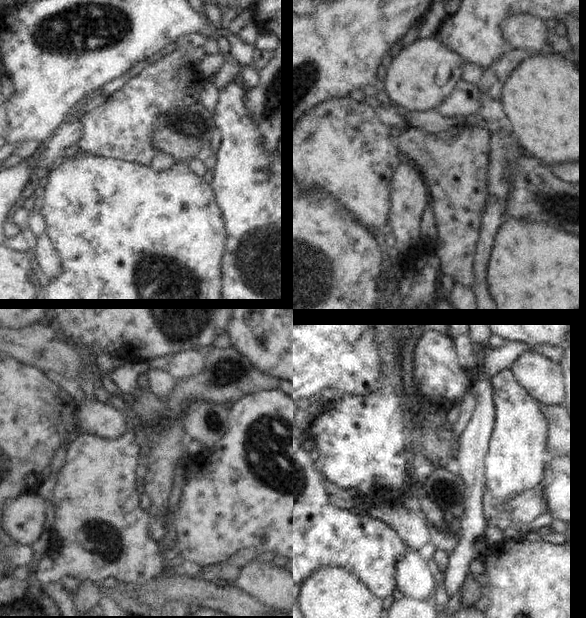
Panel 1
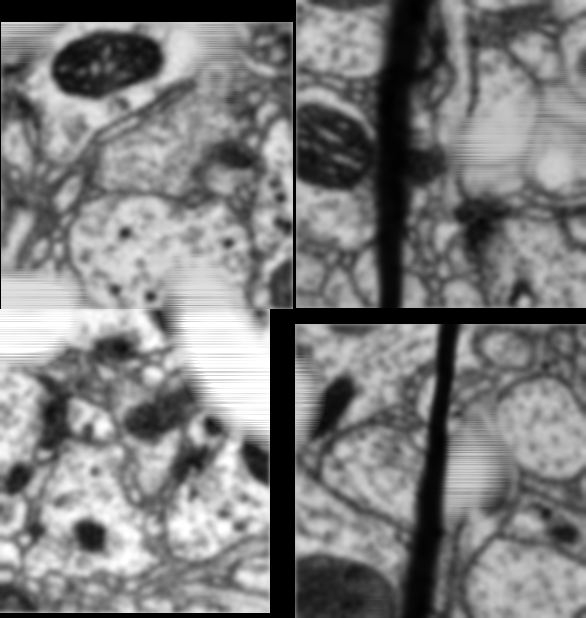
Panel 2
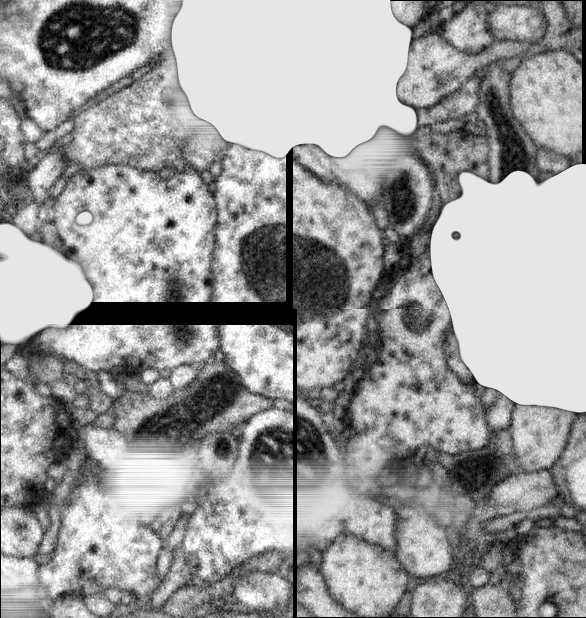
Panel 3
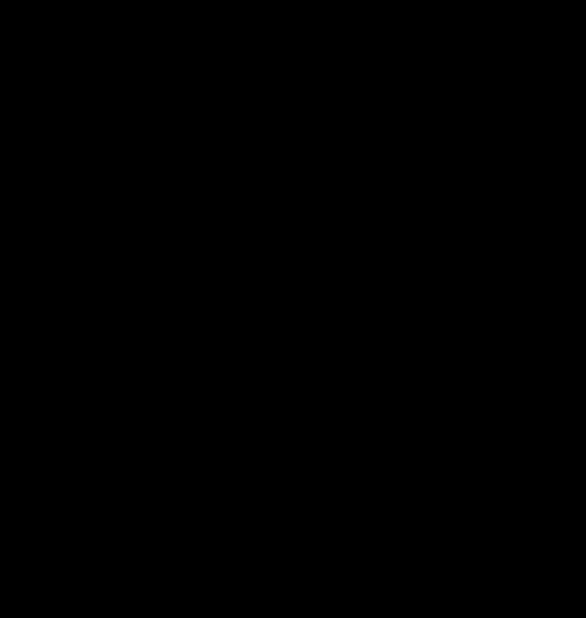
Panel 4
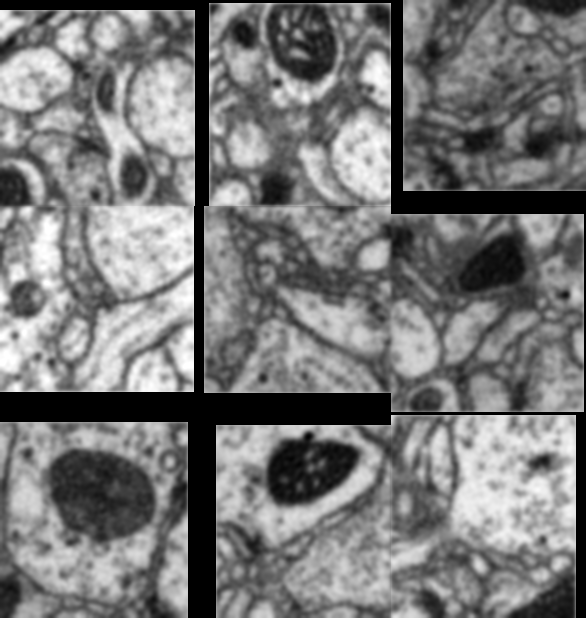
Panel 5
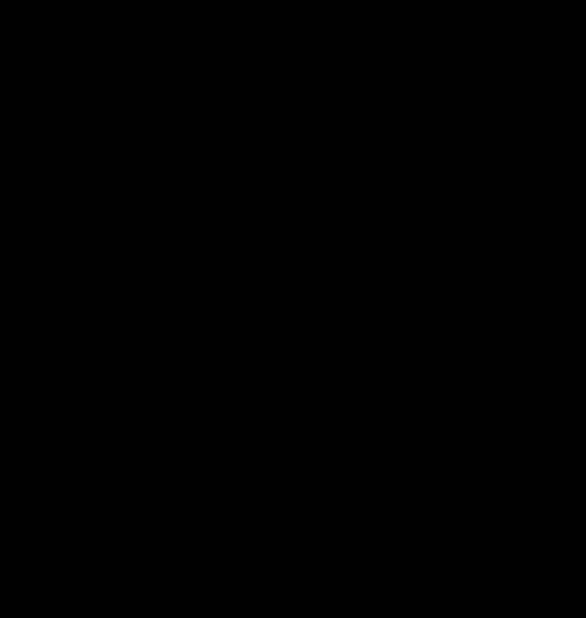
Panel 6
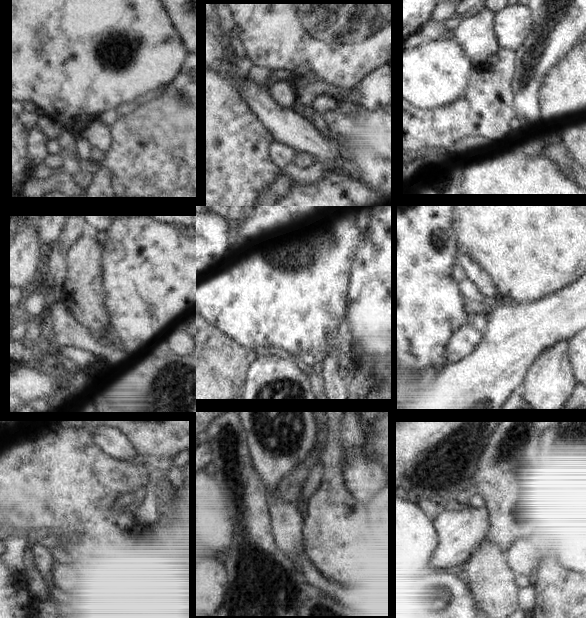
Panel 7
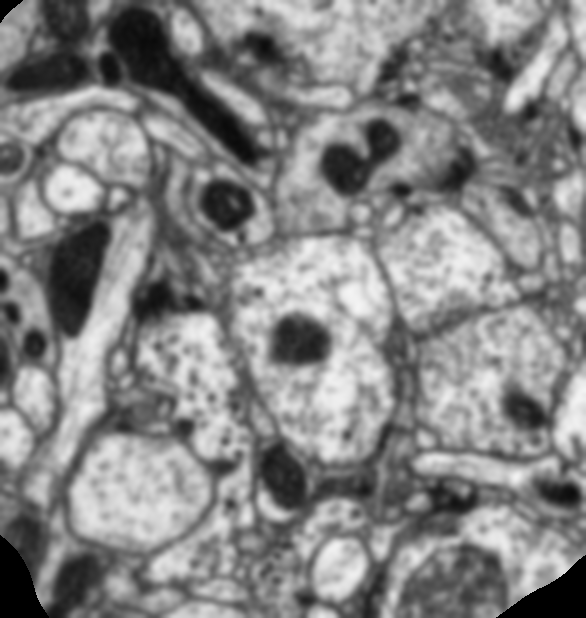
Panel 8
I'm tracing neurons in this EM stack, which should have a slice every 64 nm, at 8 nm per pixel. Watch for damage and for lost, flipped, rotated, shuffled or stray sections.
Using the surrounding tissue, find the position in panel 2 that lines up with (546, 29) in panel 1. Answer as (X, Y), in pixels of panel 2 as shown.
(536, 352)

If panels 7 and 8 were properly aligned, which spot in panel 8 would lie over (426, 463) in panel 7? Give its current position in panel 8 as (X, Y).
(91, 258)

